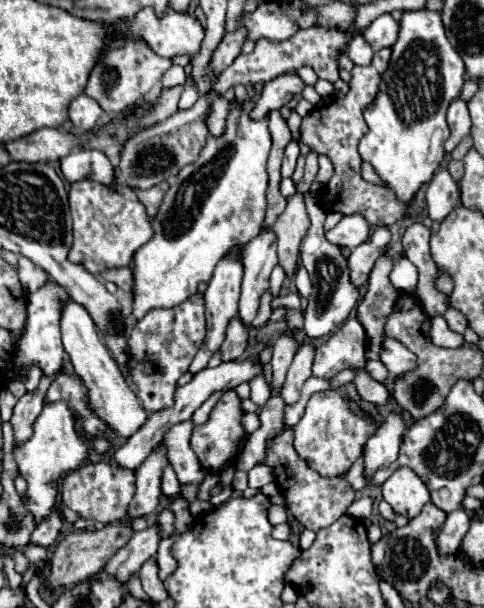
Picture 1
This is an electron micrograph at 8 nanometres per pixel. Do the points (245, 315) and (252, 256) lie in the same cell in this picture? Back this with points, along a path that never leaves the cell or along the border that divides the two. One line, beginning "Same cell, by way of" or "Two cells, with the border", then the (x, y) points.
Same cell, by way of (248, 286)

